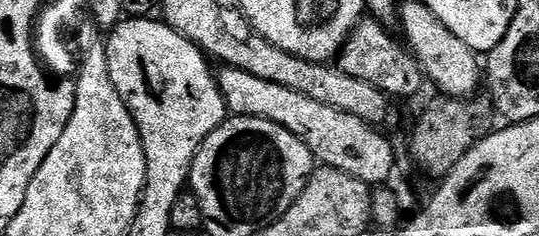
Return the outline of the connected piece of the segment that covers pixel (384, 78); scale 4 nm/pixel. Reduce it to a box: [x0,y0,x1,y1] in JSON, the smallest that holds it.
[337,17,425,99]

